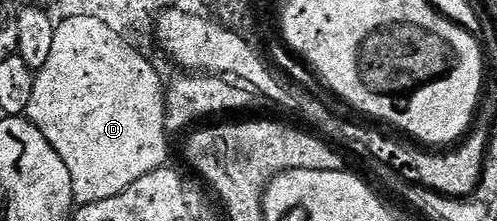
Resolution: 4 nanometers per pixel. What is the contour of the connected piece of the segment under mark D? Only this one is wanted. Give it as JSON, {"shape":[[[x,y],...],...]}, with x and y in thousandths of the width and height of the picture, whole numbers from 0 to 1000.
{"shape":[[[149,72],[127,77],[109,122],[105,172],[103,249],[97,276],[80,312],[74,312],[68,353],[64,439],[58,443],[58,471],[50,498],[50,529],[68,561],[137,760],[145,801],[147,887],[155,928],[183,923],[185,914],[209,910],[211,896],[231,891],[245,873],[268,824],[294,801],[300,783],[328,756],[340,724],[338,715],[338,602],[334,593],[334,416],[332,367],[326,362],[320,326],[310,308],[310,281],[288,253],[280,213],[270,213],[256,167],[237,158],[189,72]]]}

